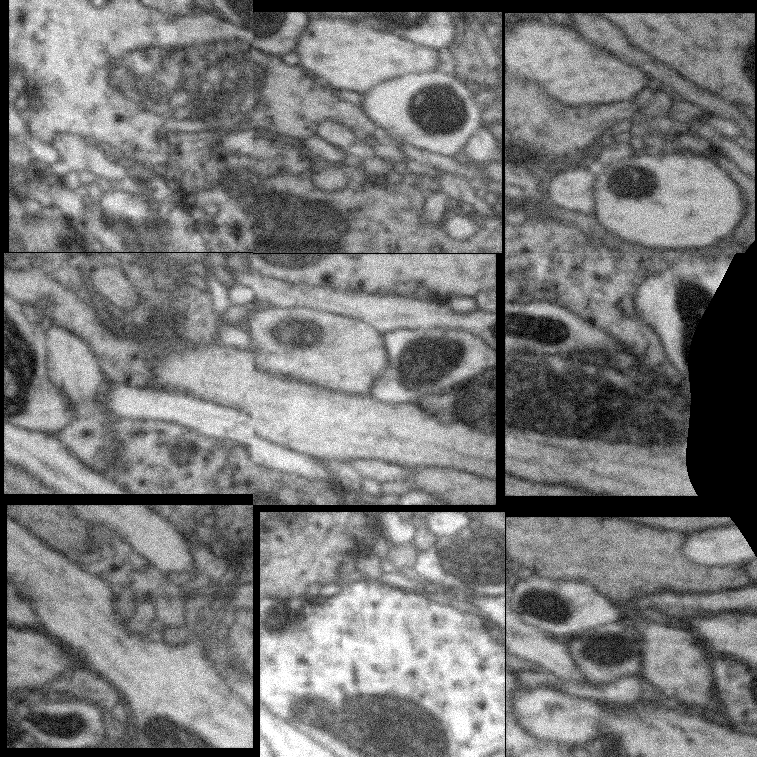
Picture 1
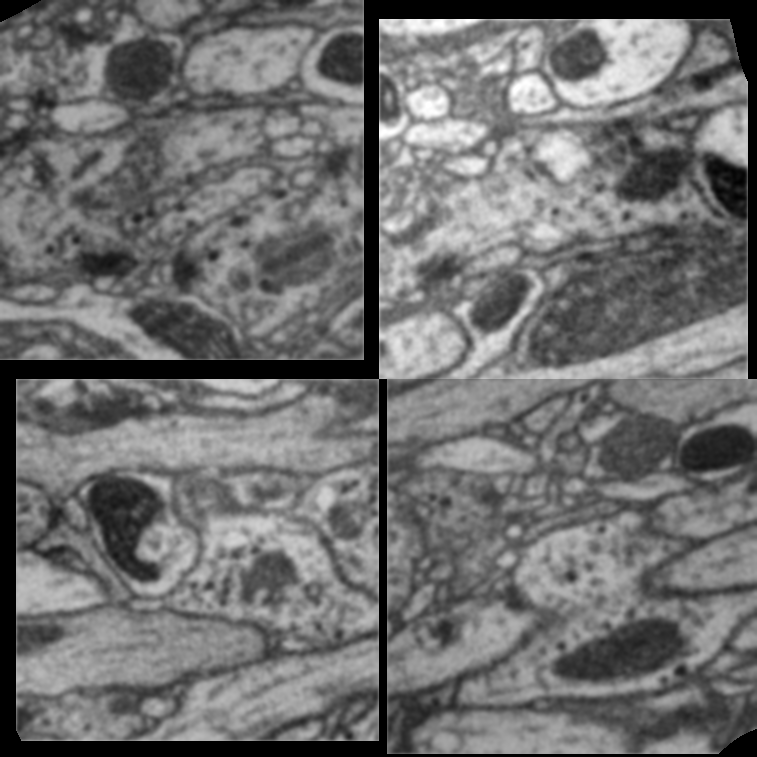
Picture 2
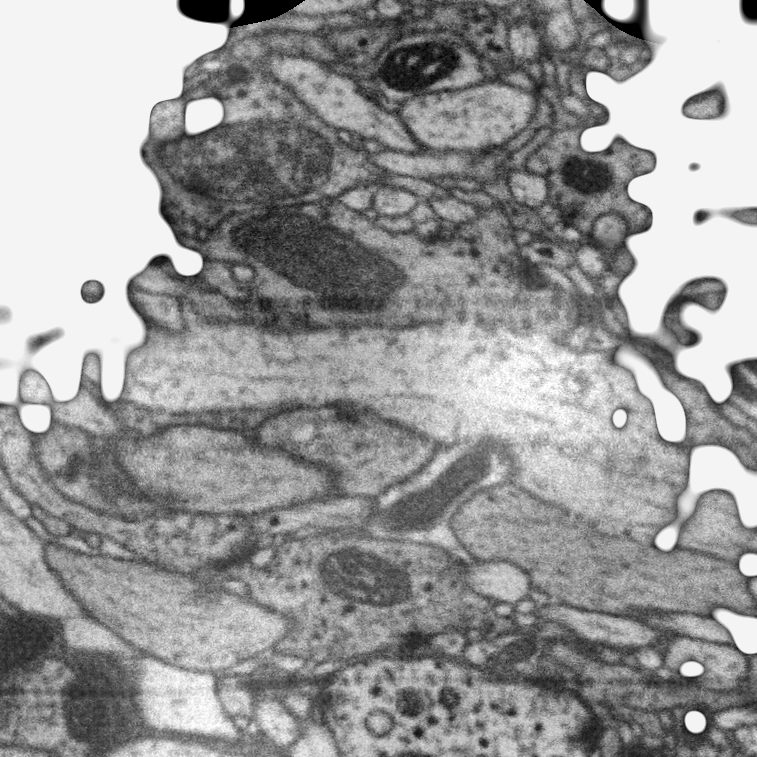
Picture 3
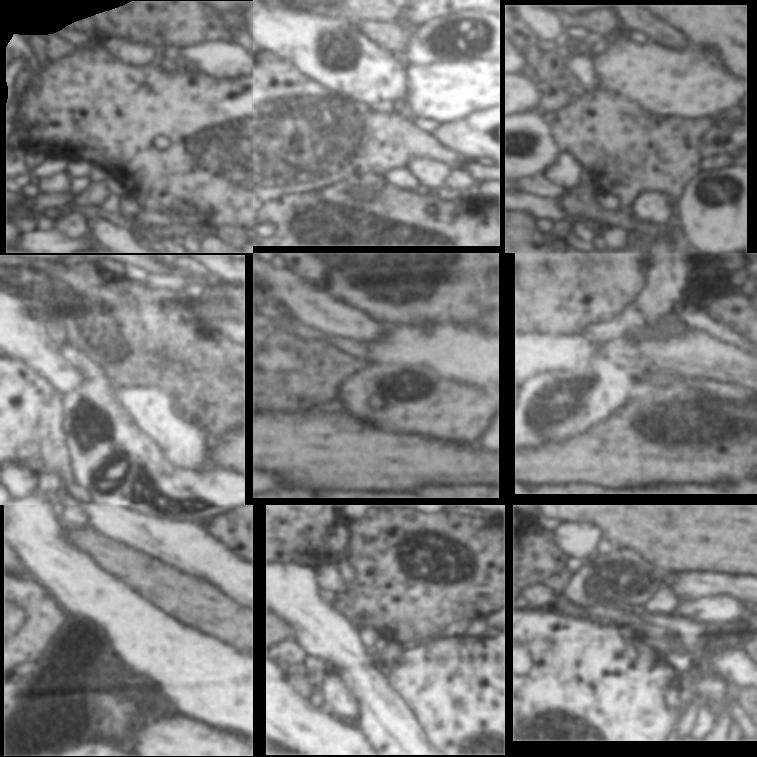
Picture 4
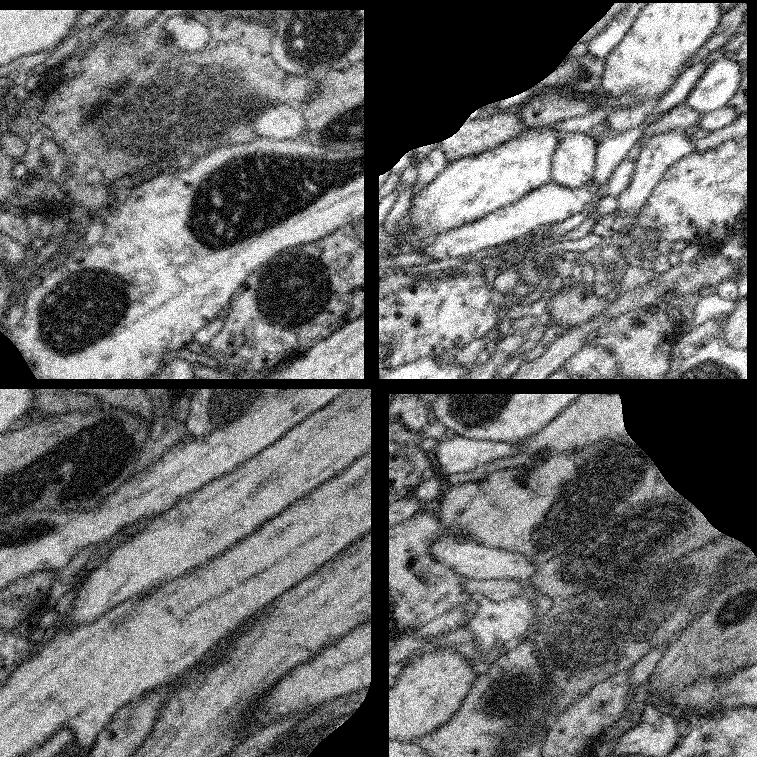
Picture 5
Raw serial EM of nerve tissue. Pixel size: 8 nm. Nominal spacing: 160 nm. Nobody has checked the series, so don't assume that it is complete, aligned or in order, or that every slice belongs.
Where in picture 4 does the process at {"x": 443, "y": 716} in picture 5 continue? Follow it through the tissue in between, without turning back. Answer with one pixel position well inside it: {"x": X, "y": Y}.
{"x": 417, "y": 401}

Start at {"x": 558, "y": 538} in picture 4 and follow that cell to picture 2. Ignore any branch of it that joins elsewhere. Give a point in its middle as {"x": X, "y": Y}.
{"x": 590, "y": 431}

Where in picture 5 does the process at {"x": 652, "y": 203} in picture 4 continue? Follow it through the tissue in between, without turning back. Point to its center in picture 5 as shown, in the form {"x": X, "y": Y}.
{"x": 454, "y": 454}

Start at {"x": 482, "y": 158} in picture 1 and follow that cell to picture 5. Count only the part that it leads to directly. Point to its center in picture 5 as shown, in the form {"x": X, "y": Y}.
{"x": 715, "y": 89}

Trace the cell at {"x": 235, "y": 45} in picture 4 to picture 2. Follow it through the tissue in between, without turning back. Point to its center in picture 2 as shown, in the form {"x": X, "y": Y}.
{"x": 93, "y": 116}

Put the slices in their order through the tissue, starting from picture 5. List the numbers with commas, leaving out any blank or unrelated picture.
5, 2, 1, 4, 3

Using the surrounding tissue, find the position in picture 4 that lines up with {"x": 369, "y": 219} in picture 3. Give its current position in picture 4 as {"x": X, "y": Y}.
{"x": 400, "y": 193}

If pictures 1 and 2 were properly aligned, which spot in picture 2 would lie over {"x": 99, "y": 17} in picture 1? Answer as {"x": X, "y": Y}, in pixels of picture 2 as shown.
{"x": 11, "y": 169}

